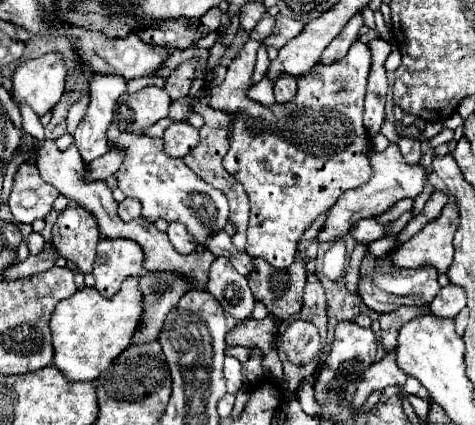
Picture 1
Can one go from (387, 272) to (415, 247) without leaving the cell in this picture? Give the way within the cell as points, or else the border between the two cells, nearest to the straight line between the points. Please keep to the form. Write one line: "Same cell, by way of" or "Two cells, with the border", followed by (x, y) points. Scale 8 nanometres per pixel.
Two cells, with the border (387, 255), (390, 262), (398, 268), (416, 269), (426, 267)

